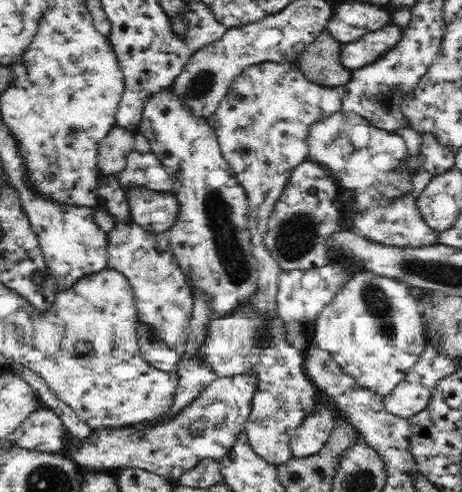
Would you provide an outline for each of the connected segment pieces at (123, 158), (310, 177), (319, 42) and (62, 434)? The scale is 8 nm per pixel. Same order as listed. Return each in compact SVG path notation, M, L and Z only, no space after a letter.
M118 126L114 127L99 146L99 176L112 176L116 172L122 172L126 168L128 155L134 151L133 133Z
M304 161L294 169L289 185L286 185L277 206L270 216L270 222L263 246L283 272L314 270L332 264L327 237L344 226L342 214L336 204L340 186L330 171L312 161Z
M325 29L299 54L297 60L299 69L309 78L310 81L324 86L344 88L353 79L353 69L344 66L341 61L341 54L346 42L338 40L331 30Z
M43 404L15 428L11 437L20 448L48 454L65 454L74 442L62 418Z

